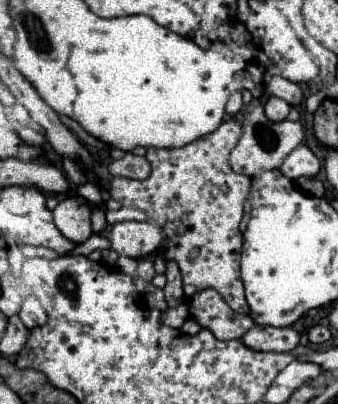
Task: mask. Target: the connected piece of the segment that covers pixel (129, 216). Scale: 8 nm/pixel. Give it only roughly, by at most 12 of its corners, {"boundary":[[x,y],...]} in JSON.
{"boundary":[[136,208],[108,212],[108,222],[146,222]]}

